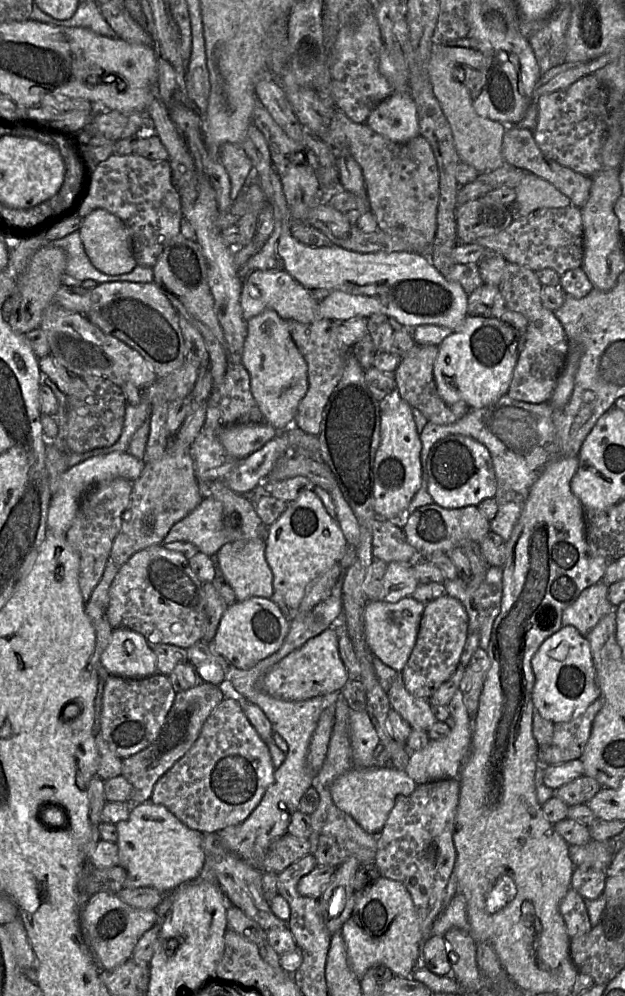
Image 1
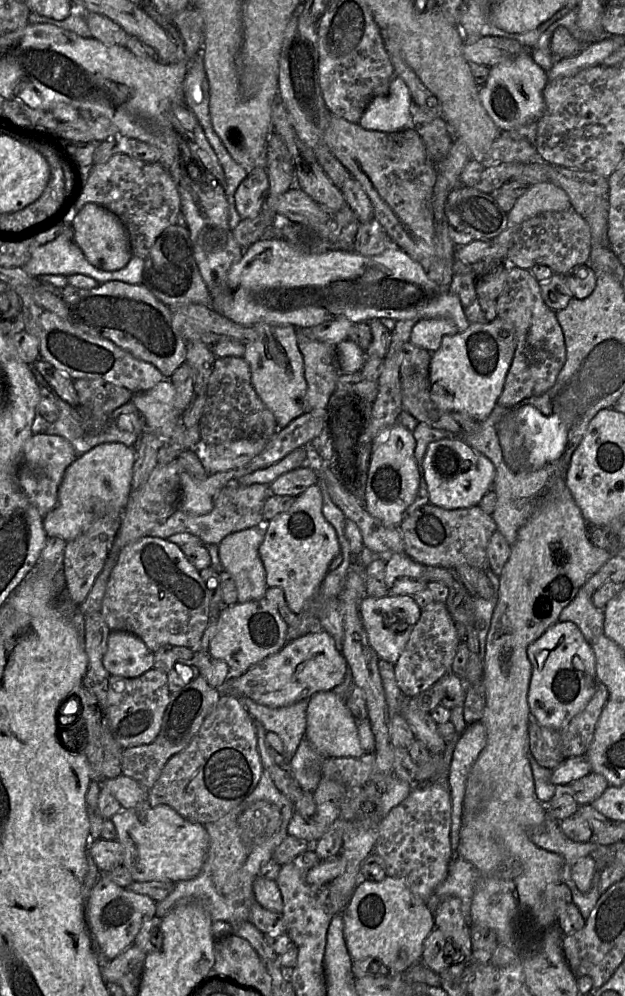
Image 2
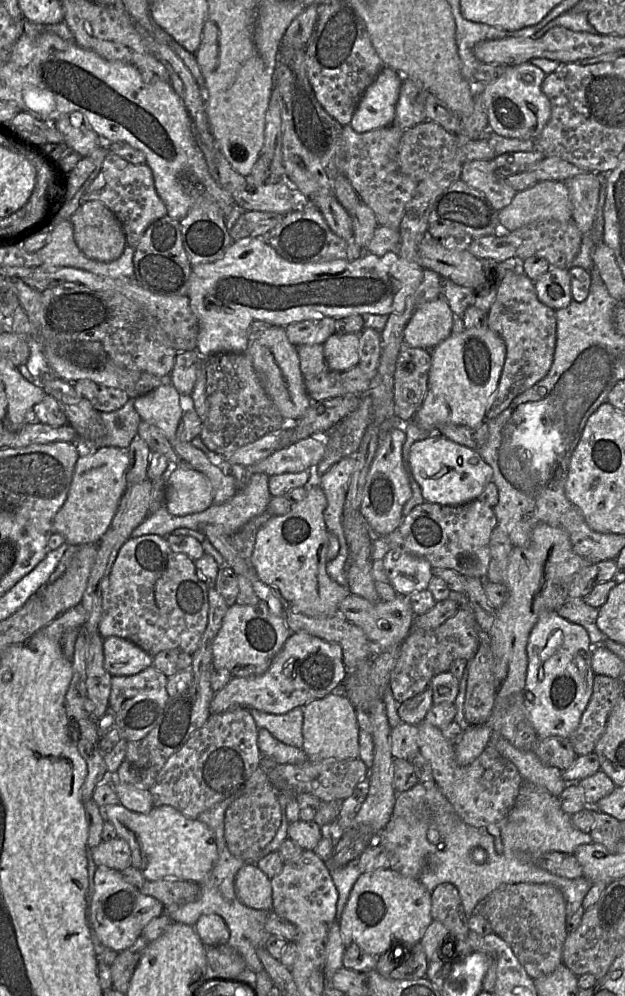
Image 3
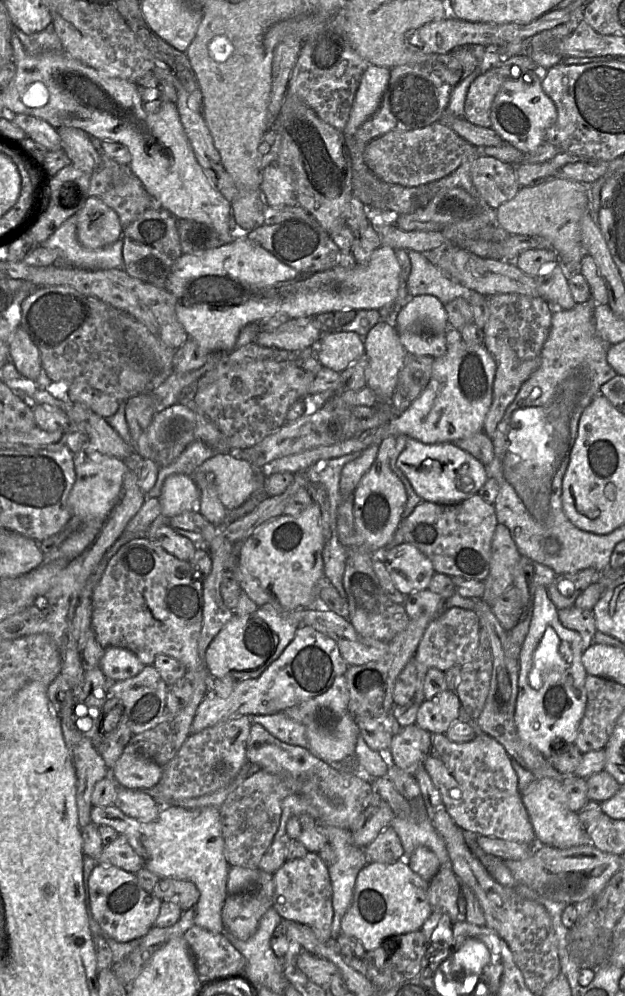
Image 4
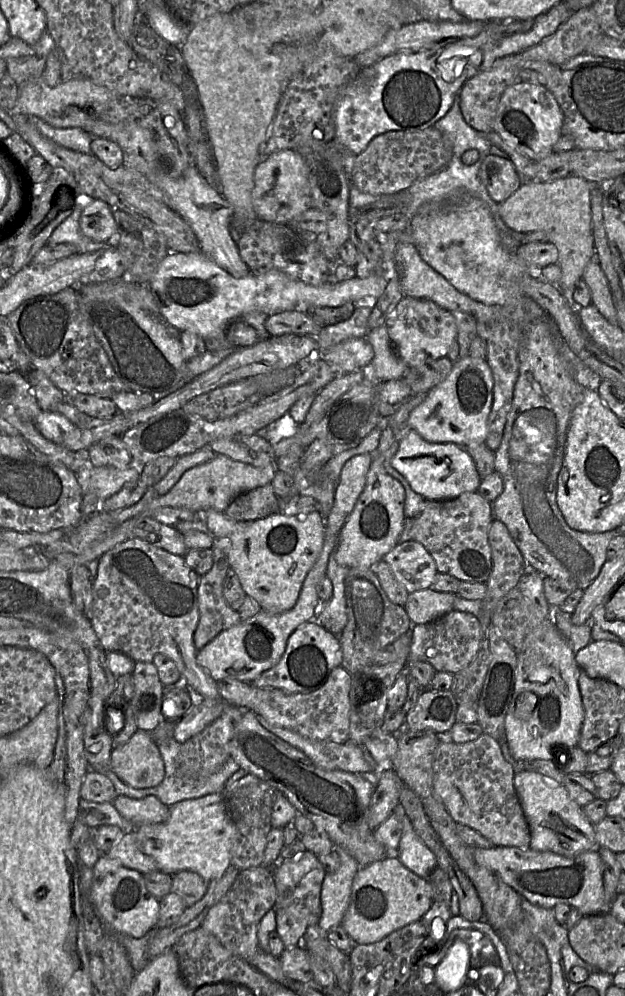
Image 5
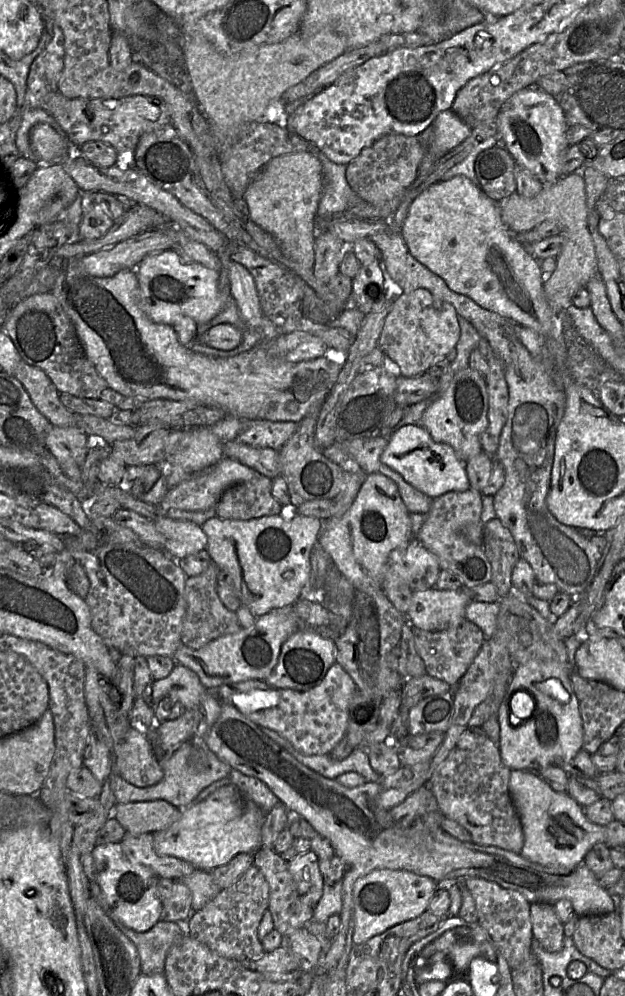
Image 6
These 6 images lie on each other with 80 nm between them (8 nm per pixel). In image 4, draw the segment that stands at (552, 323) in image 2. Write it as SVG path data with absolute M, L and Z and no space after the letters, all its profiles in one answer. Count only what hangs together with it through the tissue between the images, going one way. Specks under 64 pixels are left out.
M518 293L491 296L489 308L489 319L484 328L485 347L494 357L497 368L493 401L485 417L484 431L493 440L499 422L522 384L541 364L541 352L551 329L554 309L542 297Z

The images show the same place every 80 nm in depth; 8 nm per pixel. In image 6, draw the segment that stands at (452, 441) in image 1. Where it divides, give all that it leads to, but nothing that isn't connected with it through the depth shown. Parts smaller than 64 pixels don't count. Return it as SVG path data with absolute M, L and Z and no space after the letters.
M406 425L388 435L388 444L381 455L381 462L398 472L411 486L430 498L450 491L466 491L470 483L466 463L448 444L435 442L421 425Z

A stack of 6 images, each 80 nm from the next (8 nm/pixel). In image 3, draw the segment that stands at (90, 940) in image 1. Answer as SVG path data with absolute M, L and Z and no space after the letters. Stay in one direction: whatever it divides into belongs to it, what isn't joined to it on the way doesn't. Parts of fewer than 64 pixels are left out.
M97 867L93 883L91 923L102 944L118 953L132 946L147 923L163 913L164 905L160 901L125 882L120 871Z

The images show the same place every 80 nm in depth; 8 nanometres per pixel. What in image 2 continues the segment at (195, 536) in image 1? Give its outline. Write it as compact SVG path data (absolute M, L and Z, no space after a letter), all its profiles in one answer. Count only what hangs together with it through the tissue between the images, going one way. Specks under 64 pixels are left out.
M231 480L225 486L217 499L213 509L204 515L190 515L177 510L164 523L155 526L149 535L168 539L177 533L190 533L197 536L204 545L219 545L230 534L255 527L263 520L263 506L269 496L275 496L265 484L255 483L249 486L239 486Z

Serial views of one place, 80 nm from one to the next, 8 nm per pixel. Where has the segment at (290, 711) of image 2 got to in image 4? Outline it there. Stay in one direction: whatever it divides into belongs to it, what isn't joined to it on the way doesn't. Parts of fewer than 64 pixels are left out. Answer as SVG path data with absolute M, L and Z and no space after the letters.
M283 712L271 715L248 715L252 723L265 728L272 736L281 742L299 746L308 750L308 741L305 733L305 726L290 719Z

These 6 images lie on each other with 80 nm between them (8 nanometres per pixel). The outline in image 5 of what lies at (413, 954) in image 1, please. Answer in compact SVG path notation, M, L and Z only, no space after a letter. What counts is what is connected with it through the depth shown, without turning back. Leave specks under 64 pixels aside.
M396 855L360 867L352 885L351 901L341 926L358 945L380 941L390 933L420 920L433 903L430 882L415 874Z

